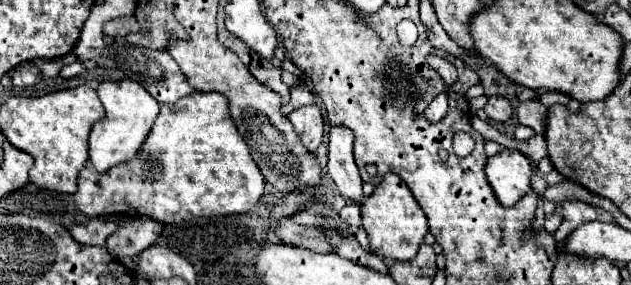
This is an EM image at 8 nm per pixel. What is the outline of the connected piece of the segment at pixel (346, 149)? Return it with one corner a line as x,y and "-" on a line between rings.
346,127
330,129
330,151
328,151
328,173
336,183
340,195
350,203
362,203
362,179
358,167
354,163
352,145
354,135

